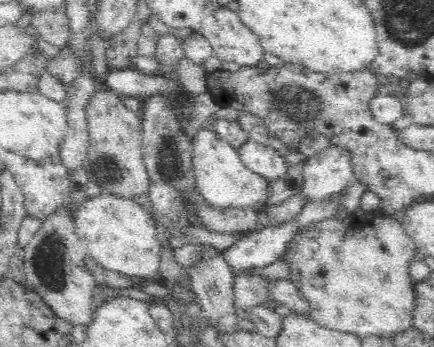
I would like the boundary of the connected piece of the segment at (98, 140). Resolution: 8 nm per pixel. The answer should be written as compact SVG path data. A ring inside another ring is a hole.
M108 85L93 91L85 107L85 121L89 133L86 159L82 168L90 182L102 188L102 194L133 199L149 193L149 175L143 160L141 111L132 112L124 105L123 97Z

